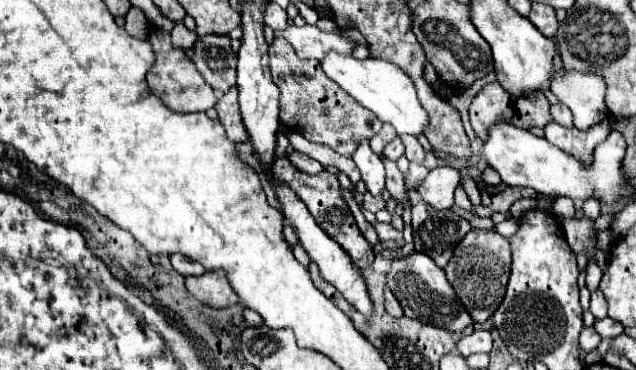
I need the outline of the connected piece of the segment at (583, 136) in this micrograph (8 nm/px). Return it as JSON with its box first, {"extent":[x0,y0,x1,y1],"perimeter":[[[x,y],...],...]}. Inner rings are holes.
{"extent":[544,120,610,162],"perimeter":[[[604,120],[598,126],[594,126],[592,130],[580,132],[578,128],[564,128],[558,122],[550,122],[544,128],[544,132],[546,132],[546,140],[550,144],[554,144],[560,150],[564,150],[564,152],[588,162],[594,146],[600,140],[606,140],[606,136],[610,134],[610,126],[608,126],[608,120]]]}

